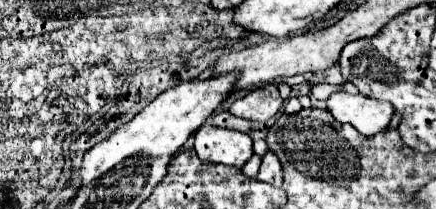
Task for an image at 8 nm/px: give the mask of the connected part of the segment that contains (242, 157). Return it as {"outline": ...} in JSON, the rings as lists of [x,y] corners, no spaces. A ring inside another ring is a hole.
{"outline":[[[210,124],[200,126],[196,132],[194,150],[206,162],[220,162],[242,168],[252,158],[252,138],[238,130],[216,128]]]}

